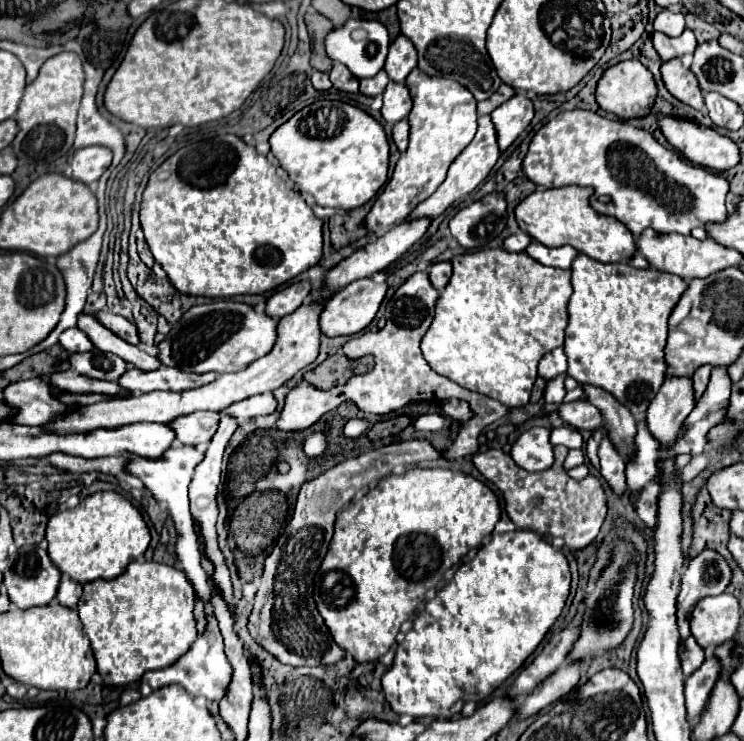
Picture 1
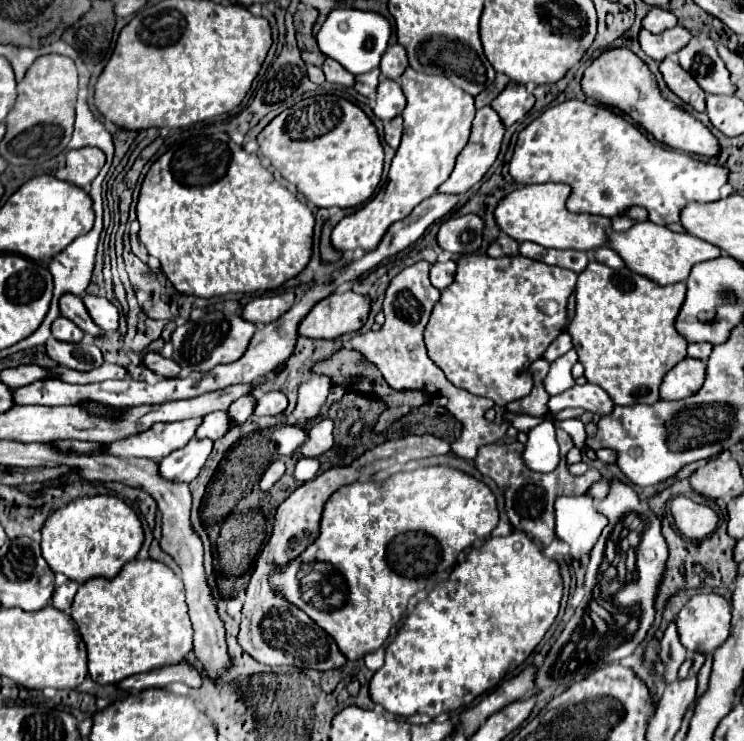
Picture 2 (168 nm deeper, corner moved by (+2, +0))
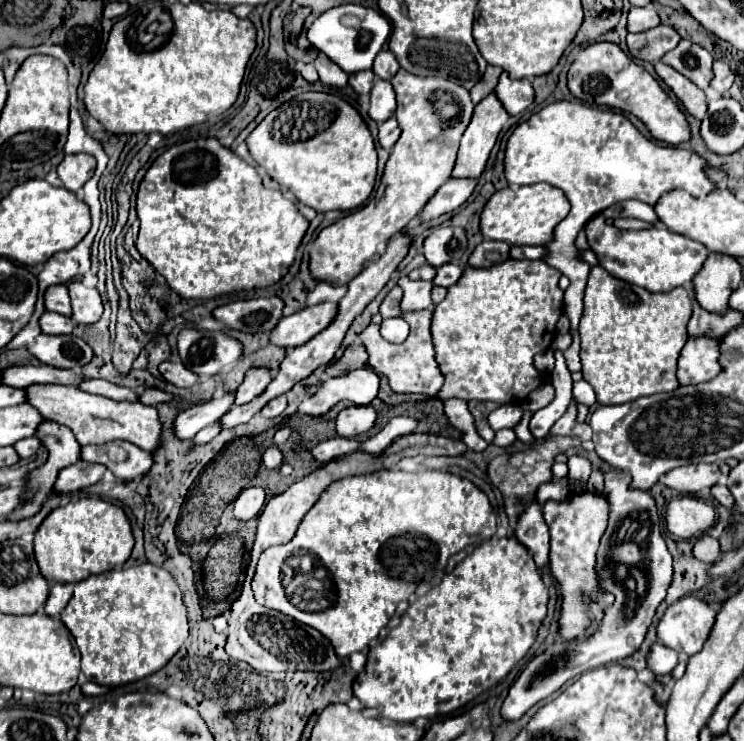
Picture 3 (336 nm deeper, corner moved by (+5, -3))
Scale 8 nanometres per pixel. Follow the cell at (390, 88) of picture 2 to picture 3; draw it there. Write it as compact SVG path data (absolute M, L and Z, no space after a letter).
M375 79L375 85L371 89L371 107L369 107L369 117L377 123L383 123L385 119L395 115L395 91L389 81Z

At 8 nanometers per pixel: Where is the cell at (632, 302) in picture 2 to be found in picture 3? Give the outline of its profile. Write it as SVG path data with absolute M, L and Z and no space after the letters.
M591 267L579 335L581 373L593 387L597 403L629 403L645 395L677 389L677 357L687 339L689 317L691 299L687 289L677 287L665 295L651 295L643 287L613 279L601 267Z

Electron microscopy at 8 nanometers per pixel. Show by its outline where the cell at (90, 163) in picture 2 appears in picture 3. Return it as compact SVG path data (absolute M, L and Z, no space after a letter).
M77 153L77 155L65 155L65 159L57 167L57 175L63 183L65 189L69 191L79 191L95 171L95 159L87 153Z

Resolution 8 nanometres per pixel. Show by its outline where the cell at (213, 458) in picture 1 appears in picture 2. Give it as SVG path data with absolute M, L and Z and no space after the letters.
M244 396L244 400L236 400L230 408L228 408L228 418L230 418L230 426L240 426L244 424L254 408L254 398L252 396Z

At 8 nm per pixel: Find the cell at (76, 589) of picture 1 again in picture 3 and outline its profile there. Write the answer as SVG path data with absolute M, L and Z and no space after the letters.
M55 583L51 587L51 593L49 593L49 599L45 603L45 613L49 617L59 617L59 613L65 609L65 605L69 603L73 595L73 585L69 583Z

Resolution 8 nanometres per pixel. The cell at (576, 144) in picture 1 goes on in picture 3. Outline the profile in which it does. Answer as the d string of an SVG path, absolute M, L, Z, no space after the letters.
M579 101L549 103L541 111L533 113L527 121L517 125L507 141L505 151L507 181L511 185L533 185L545 181L561 189L571 203L569 215L555 227L551 243L545 245L547 255L543 261L571 279L571 285L565 291L565 313L571 319L573 329L577 329L581 319L583 289L591 269L589 263L579 259L573 247L579 229L593 215L625 199L639 199L655 205L663 193L675 187L685 189L695 197L713 191L715 185L703 173L705 165L707 161L689 149L657 145L643 137L623 113L589 107Z

